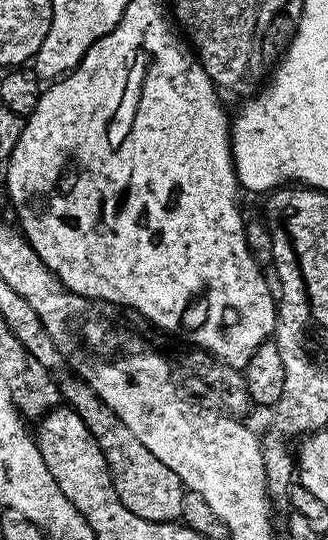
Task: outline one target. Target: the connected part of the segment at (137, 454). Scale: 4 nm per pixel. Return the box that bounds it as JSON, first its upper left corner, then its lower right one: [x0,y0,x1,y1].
[60,373,187,523]

